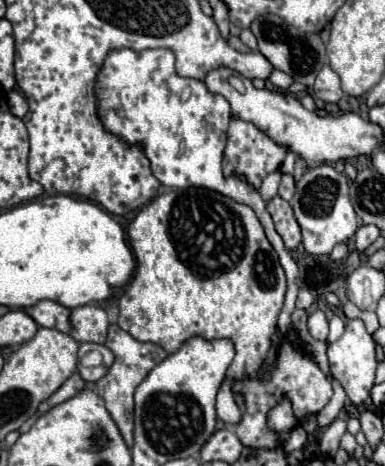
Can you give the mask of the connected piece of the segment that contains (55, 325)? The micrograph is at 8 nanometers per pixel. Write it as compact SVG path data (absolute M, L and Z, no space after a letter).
M39 301L35 307L27 307L25 311L37 321L39 327L57 329L61 333L71 331L71 311L57 301Z

